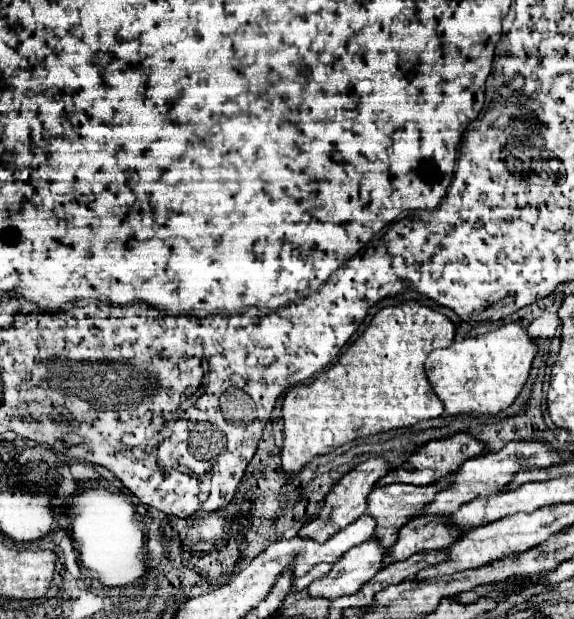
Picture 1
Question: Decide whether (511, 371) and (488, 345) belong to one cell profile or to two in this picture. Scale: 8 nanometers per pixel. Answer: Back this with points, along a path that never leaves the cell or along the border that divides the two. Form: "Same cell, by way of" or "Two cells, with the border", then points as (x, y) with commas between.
Same cell, by way of (501, 357)

